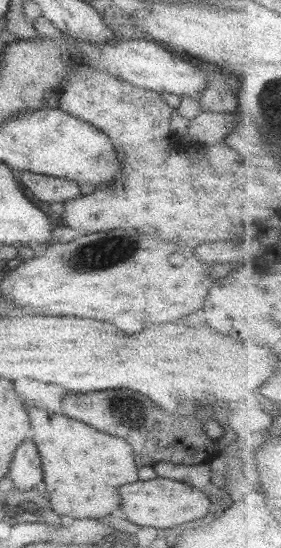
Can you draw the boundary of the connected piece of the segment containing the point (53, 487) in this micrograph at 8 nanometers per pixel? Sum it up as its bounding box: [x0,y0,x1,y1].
[27,405,137,519]

